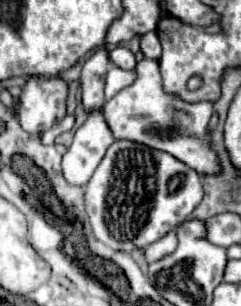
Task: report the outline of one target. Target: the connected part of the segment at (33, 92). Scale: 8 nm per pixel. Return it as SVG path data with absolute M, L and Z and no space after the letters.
M62 77L26 79L16 105L22 129L28 133L42 133L60 123L66 117L66 99L68 83Z

